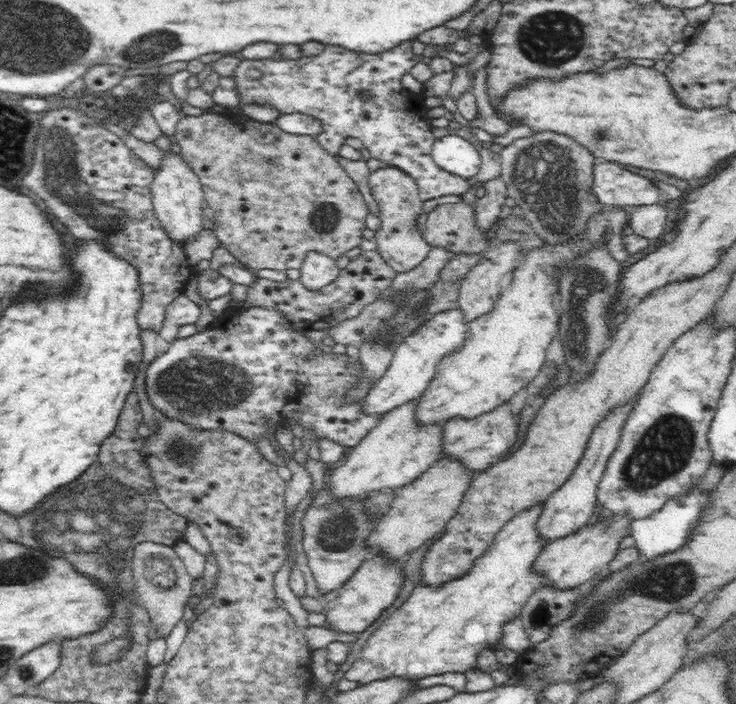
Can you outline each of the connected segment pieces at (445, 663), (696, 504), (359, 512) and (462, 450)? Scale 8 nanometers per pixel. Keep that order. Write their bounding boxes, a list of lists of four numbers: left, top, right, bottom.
[[343,507,546,687],[629,489,710,560],[302,487,374,598],[440,402,519,474]]

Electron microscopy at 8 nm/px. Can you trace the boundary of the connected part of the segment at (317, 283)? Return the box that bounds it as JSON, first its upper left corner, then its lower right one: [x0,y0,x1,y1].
[299,253,340,291]

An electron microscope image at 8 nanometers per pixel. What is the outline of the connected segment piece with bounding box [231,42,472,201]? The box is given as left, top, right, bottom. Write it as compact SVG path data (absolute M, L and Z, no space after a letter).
M404 42L395 49L386 50L380 54L353 53L338 46L326 46L320 56L314 58L272 58L239 62L232 73L232 80L236 85L236 93L240 97L240 104L256 107L270 107L282 114L305 114L316 118L323 124L320 134L315 135L318 144L328 151L328 154L341 158L340 148L344 146L346 138L358 138L363 147L370 151L371 156L379 158L388 164L405 172L417 182L420 198L424 201L441 196L462 195L470 190L471 180L454 176L442 170L431 157L433 142L432 126L424 105L424 97L420 92L412 92L404 86L403 77L409 74L413 66L419 62L420 56L414 54L411 42Z

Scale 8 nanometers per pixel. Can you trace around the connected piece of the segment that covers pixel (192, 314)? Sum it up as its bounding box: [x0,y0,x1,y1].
[160,295,202,342]

